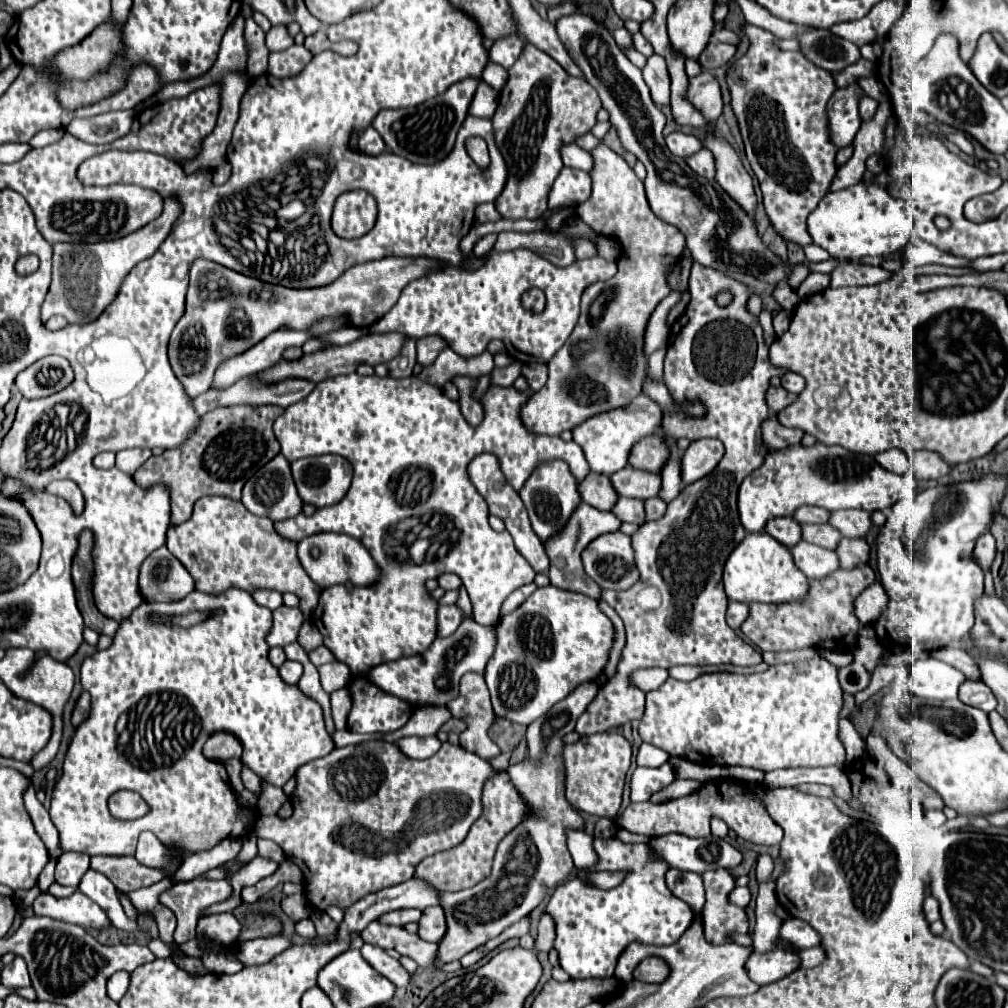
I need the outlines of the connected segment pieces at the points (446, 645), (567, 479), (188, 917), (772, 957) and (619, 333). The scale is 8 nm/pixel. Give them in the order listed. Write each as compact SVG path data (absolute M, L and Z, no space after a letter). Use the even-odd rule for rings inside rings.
M459 588L459 596L457 602L459 610L463 610L465 620L461 622L459 630L455 630L455 634L447 636L447 638L437 638L431 648L421 656L409 656L409 658L401 658L395 662L385 662L375 666L369 672L369 680L379 686L381 690L385 690L391 696L403 698L415 706L447 706L451 700L455 700L459 696L459 680L463 674L467 672L477 672L477 674L485 674L487 662L491 660L491 654L495 652L495 628L497 624L491 626L479 626L475 620L471 620L469 616L469 596L465 592L465 588ZM399 674L407 674L407 678L401 682Z
M559 460L539 466L535 474L531 474L531 478L525 482L519 496L527 508L531 526L535 534L541 538L541 542L547 542L547 538L559 534L559 530L563 530L563 526L567 524L567 518L571 518L571 514L575 512L575 506L581 502L577 480L569 472L569 466Z
M193 878L185 884L177 884L169 890L169 908L177 916L175 942L183 944L195 938L197 920L213 904L229 900L233 886L229 882L213 882L205 878Z
M769 950L769 952L751 952L751 958L747 960L747 974L751 980L755 980L759 986L777 982L791 972L801 968L801 958L797 952L791 950Z
M605 144L597 146L591 154L595 158L595 168L591 172L593 192L589 200L577 208L577 216L593 230L599 230L599 234L611 234L621 244L623 254L617 260L619 272L611 280L595 282L583 292L581 318L569 340L549 360L547 384L535 392L521 410L523 424L537 434L557 436L565 430L573 430L589 416L623 408L643 394L647 376L643 332L647 330L651 310L655 310L655 306L671 292L667 276L685 246L683 234L651 212L643 182L623 156ZM609 286L613 286L615 292L601 318L593 324L589 310Z

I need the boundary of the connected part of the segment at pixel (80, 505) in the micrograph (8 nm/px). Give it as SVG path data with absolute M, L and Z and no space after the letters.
M57 480L51 482L45 490L48 493L59 494L58 496L70 504L75 515L79 515L83 512L85 507L84 497L75 482L71 480Z

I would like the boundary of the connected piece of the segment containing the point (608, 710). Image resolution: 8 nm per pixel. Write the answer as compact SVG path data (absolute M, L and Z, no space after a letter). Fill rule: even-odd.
M699 262L693 264L691 268L691 278L689 278L689 292L691 300L687 304L687 310L683 316L675 320L671 326L671 336L669 336L669 346L667 346L667 356L665 356L665 386L669 388L669 394L675 402L675 410L667 412L663 418L663 432L671 438L689 438L689 440L699 440L699 438L721 438L725 444L725 456L719 462L719 466L707 474L705 478L685 486L679 496L669 504L667 514L655 522L645 522L633 536L633 550L635 550L635 562L641 572L641 580L637 586L615 592L615 590L601 590L601 598L611 604L617 614L625 622L627 630L627 646L623 650L623 658L617 666L617 674L611 682L605 682L597 694L597 698L589 704L589 708L581 714L577 720L577 732L583 736L591 736L597 732L607 732L609 728L623 726L625 722L639 720L645 712L645 692L633 686L631 674L641 668L671 668L677 664L735 664L735 666L753 666L763 662L761 652L745 642L741 636L735 634L733 628L727 626L725 622L725 612L727 612L727 594L723 590L723 566L727 562L727 556L735 546L745 538L743 524L739 522L739 510L737 510L737 490L747 474L757 470L763 464L763 458L769 454L769 448L761 440L761 422L767 418L767 400L765 394L769 390L769 382L773 376L783 378L787 374L787 368L777 368L769 360L769 346L765 344L763 338L763 328L759 324L759 318L747 310L747 300L749 300L749 288L723 274L721 270L715 268L705 268L699 266ZM721 290L731 290L733 292L733 302L727 308L719 308L715 304L715 294ZM687 402L701 402L705 406L703 416L689 416L683 406ZM645 586L655 586L661 596L663 604L657 610L645 612L639 608L635 602L635 596L641 588Z

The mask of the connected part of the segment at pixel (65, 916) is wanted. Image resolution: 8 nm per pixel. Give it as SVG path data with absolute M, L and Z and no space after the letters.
M75 890L69 898L57 898L49 892L41 892L33 902L33 912L35 916L49 916L87 930L101 930L111 926L107 912L101 906L95 906L95 902L91 902L91 898L79 890Z

